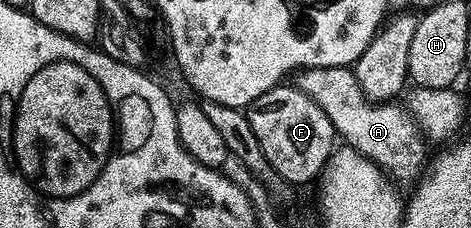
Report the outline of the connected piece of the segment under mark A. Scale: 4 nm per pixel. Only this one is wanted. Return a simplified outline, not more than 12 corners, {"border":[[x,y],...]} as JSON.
{"border":[[348,66],[313,68],[307,94],[336,134],[391,175],[427,157],[393,103],[367,101]]}

